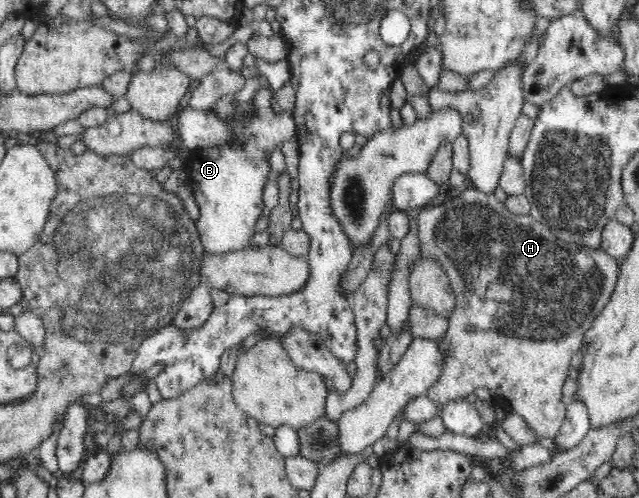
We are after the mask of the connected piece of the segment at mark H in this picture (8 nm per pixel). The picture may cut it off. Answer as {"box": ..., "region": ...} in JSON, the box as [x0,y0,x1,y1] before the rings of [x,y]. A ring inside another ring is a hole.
{"box":[417,187,619,438],"region":[[[468,187],[463,192],[445,200],[440,199],[435,204],[421,208],[417,218],[418,248],[417,257],[434,257],[443,270],[448,273],[448,279],[452,283],[452,289],[456,293],[456,307],[447,317],[448,329],[445,335],[446,341],[443,343],[443,349],[446,356],[443,357],[443,375],[436,380],[430,388],[427,389],[426,395],[432,398],[439,410],[449,401],[462,398],[472,398],[473,392],[478,387],[488,387],[494,396],[502,396],[506,401],[505,407],[509,411],[515,411],[526,421],[528,427],[536,434],[536,438],[558,437],[564,418],[566,417],[566,405],[562,402],[562,385],[570,369],[572,355],[578,353],[582,338],[588,328],[592,325],[596,315],[604,309],[608,303],[608,297],[612,295],[616,279],[619,275],[619,267],[616,259],[608,255],[604,250],[596,248],[578,247],[569,245],[553,235],[553,232],[543,226],[538,220],[535,220],[531,214],[521,216],[512,213],[505,204],[498,202],[493,193],[484,193],[477,191],[474,187]]]}

